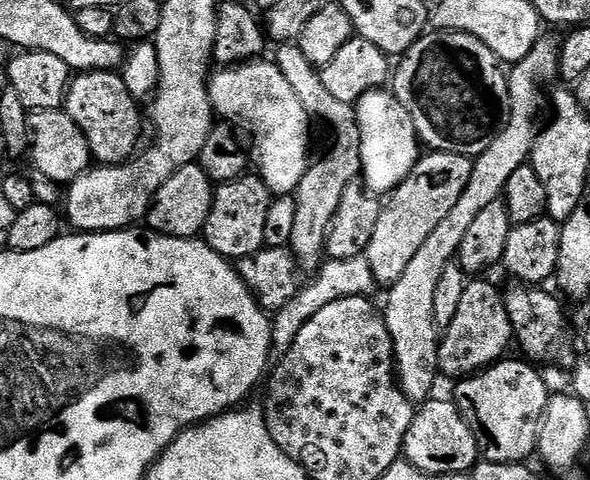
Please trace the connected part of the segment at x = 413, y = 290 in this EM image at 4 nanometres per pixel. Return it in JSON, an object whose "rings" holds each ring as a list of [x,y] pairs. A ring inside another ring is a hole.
{"rings":[[[542,37],[537,44],[523,57],[523,61],[512,64],[509,76],[509,110],[511,118],[509,124],[502,129],[501,135],[491,141],[491,149],[473,159],[473,173],[467,189],[463,189],[463,197],[455,201],[455,209],[439,221],[439,226],[423,241],[419,253],[403,269],[403,277],[388,288],[389,300],[383,306],[385,324],[391,333],[393,342],[393,358],[397,365],[397,377],[401,391],[414,404],[420,405],[434,394],[433,386],[439,380],[437,370],[437,345],[439,342],[439,328],[435,313],[435,289],[439,286],[439,277],[456,260],[459,245],[463,245],[463,237],[467,229],[475,222],[475,217],[487,205],[498,202],[507,189],[507,181],[515,174],[515,169],[526,166],[530,162],[533,146],[537,136],[541,133],[541,110],[547,107],[547,91],[541,86],[548,79],[557,79],[559,72],[558,40]]]}

